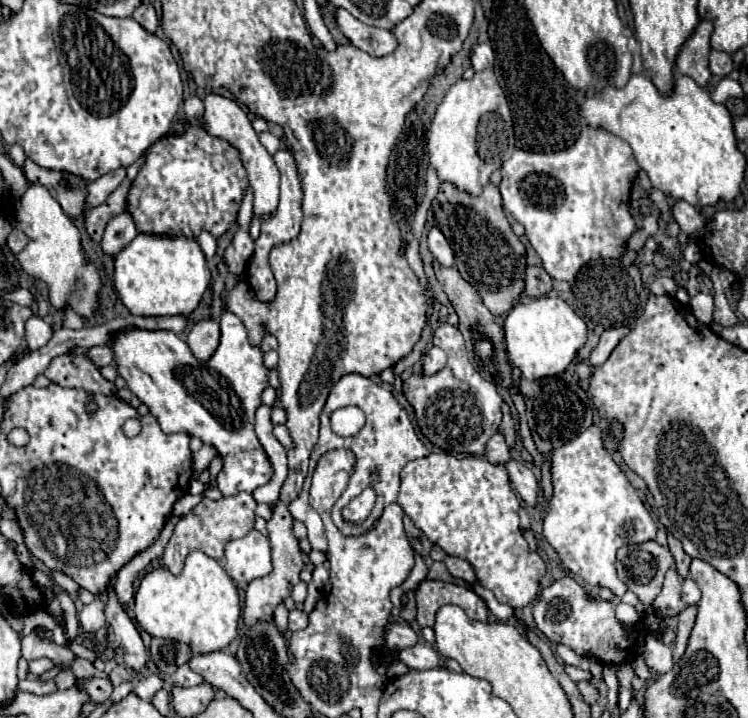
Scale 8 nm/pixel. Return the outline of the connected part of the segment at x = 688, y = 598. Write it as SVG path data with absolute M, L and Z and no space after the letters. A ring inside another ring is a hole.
M685 578L681 598L683 598L683 602L685 602L687 606L691 606L691 604L697 604L697 602L699 602L699 598L701 598L701 590L697 588L697 584L695 584L691 578Z

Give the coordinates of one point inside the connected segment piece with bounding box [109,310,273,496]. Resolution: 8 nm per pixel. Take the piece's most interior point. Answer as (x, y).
(215, 400)

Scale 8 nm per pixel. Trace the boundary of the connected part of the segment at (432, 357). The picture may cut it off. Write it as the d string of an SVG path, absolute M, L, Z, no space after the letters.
M433 346L431 350L427 350L427 352L423 354L423 372L425 372L427 376L431 376L431 374L439 372L439 370L445 366L445 362L447 362L447 354L445 354L441 348Z

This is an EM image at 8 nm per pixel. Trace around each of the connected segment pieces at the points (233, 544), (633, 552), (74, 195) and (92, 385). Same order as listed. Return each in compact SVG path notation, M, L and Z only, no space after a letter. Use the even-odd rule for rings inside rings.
M257 530L247 536L229 540L225 546L225 572L237 584L249 584L271 572L269 538Z
M657 542L629 544L617 550L617 574L643 604L653 604L671 566L673 556L669 548Z
M29 158L23 166L23 172L31 184L41 184L41 186L49 188L51 196L61 204L63 212L71 220L83 218L85 200L87 200L87 180L83 180L75 174L43 168Z
M63 354L57 356L51 366L47 368L45 376L61 384L65 388L83 388L89 396L93 394L105 394L105 396L115 396L117 390L111 382L107 382L99 368L83 354Z

